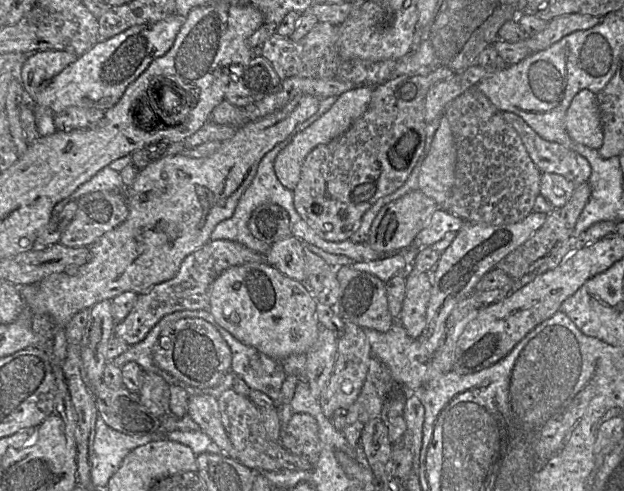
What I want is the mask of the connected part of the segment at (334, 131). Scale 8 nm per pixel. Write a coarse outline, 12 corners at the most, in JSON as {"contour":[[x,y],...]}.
{"contour":[[372,87],[340,94],[293,137],[274,161],[284,187],[296,188],[306,156],[347,131],[366,110]]}

